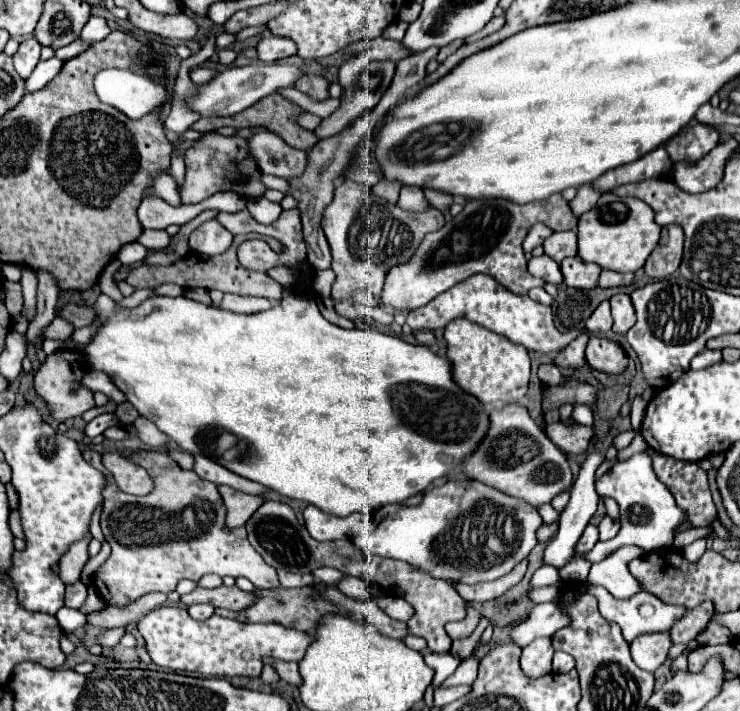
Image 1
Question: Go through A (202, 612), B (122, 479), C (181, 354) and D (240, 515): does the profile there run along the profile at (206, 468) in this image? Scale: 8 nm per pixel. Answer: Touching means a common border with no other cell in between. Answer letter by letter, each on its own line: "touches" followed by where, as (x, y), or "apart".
A: apart
B: apart
C: touches (233, 471)
D: touches (241, 490)

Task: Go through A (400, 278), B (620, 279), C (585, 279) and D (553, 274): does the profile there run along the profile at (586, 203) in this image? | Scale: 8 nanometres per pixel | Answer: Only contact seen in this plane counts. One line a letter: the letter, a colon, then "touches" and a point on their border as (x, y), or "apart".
A: touches (571, 211)
B: apart
C: apart
D: apart

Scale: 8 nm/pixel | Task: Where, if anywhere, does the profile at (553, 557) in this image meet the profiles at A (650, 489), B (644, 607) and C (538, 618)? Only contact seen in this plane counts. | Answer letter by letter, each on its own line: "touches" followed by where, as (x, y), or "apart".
A: touches (596, 490)
B: apart
C: apart

